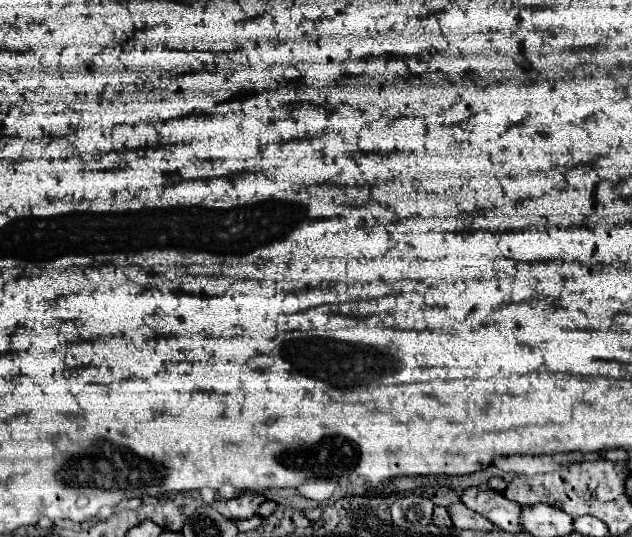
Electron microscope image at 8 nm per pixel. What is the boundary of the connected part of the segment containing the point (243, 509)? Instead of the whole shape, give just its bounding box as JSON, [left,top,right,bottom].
[223,493,265,519]

